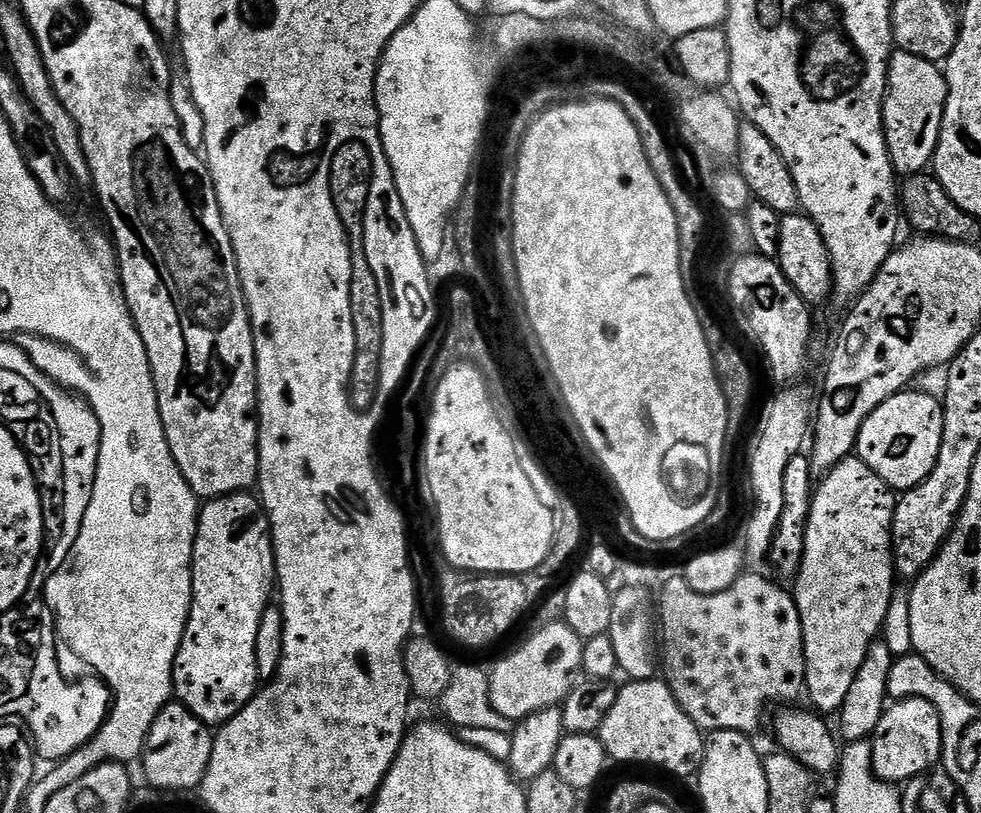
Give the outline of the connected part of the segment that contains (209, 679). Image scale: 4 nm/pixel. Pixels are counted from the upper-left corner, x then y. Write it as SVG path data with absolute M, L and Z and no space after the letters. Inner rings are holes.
M233 494L218 496L205 503L196 522L192 555L192 605L188 625L172 663L172 690L175 699L186 705L190 714L209 726L234 718L245 704L252 701L254 689L261 683L258 662L252 657L252 647L254 642L258 642L260 613L270 604L268 584L276 583L276 551L270 543L268 515L262 510L259 499L252 494Z

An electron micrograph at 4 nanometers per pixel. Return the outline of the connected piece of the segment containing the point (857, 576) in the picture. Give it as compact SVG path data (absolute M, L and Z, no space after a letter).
M855 454L846 457L842 462L838 462L838 466L834 466L828 472L823 473L821 480L824 481L821 484L819 481L812 493L808 525L804 531L804 557L794 577L794 585L796 584L794 595L798 606L798 614L800 615L802 638L804 639L804 688L806 689L806 696L808 692L808 700L813 704L811 707L817 713L829 714L828 712L832 712L832 714L836 714L839 713L842 702L846 702L850 682L854 682L854 674L858 672L867 654L868 647L876 637L881 635L884 619L888 613L888 606L894 595L894 589L892 589L892 576L894 577L892 515L896 509L897 497L894 495L893 489L889 488L888 483L882 478L878 478L878 474L874 474L874 470L870 470L870 466L866 466L866 462L862 462L860 457Z

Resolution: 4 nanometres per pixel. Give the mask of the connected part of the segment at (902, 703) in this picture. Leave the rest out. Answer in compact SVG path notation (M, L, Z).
M922 698L897 700L885 707L878 726L873 730L870 743L872 746L872 773L880 780L893 786L923 777L923 772L932 763L941 759L942 734L940 719L934 706Z

